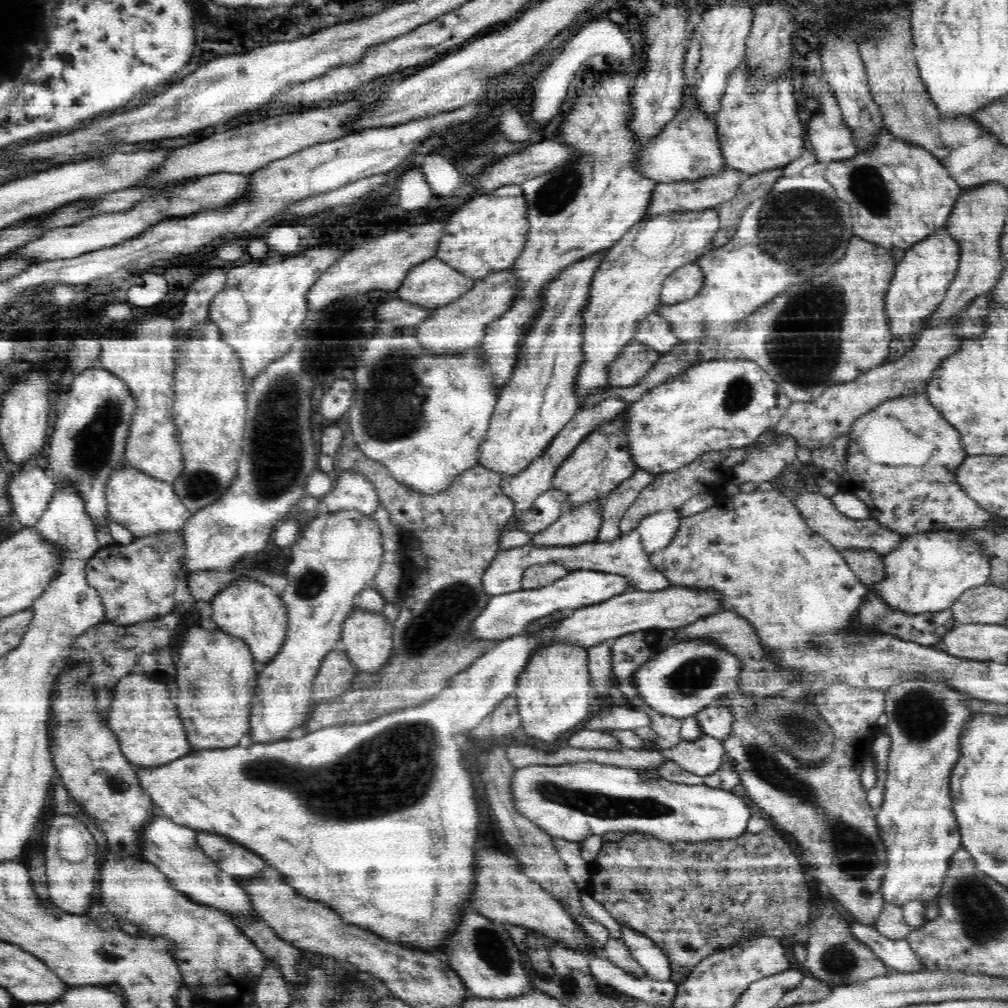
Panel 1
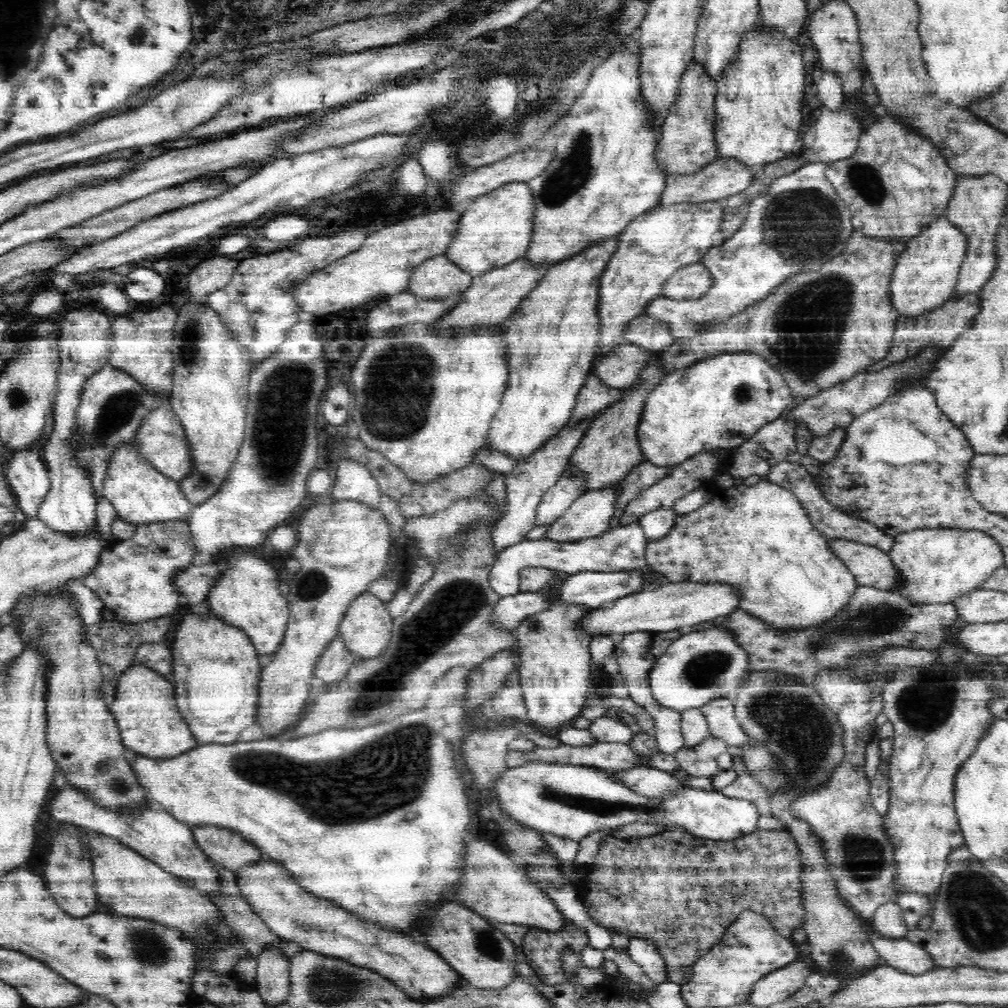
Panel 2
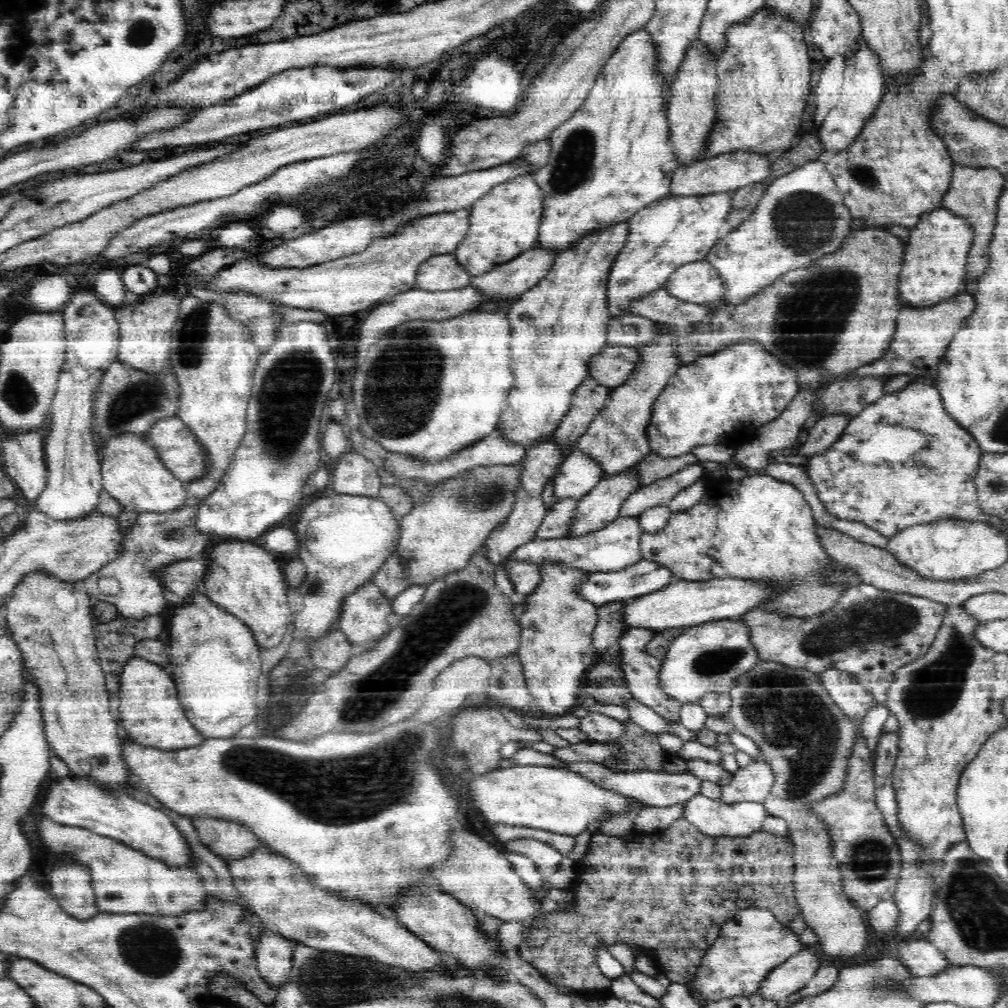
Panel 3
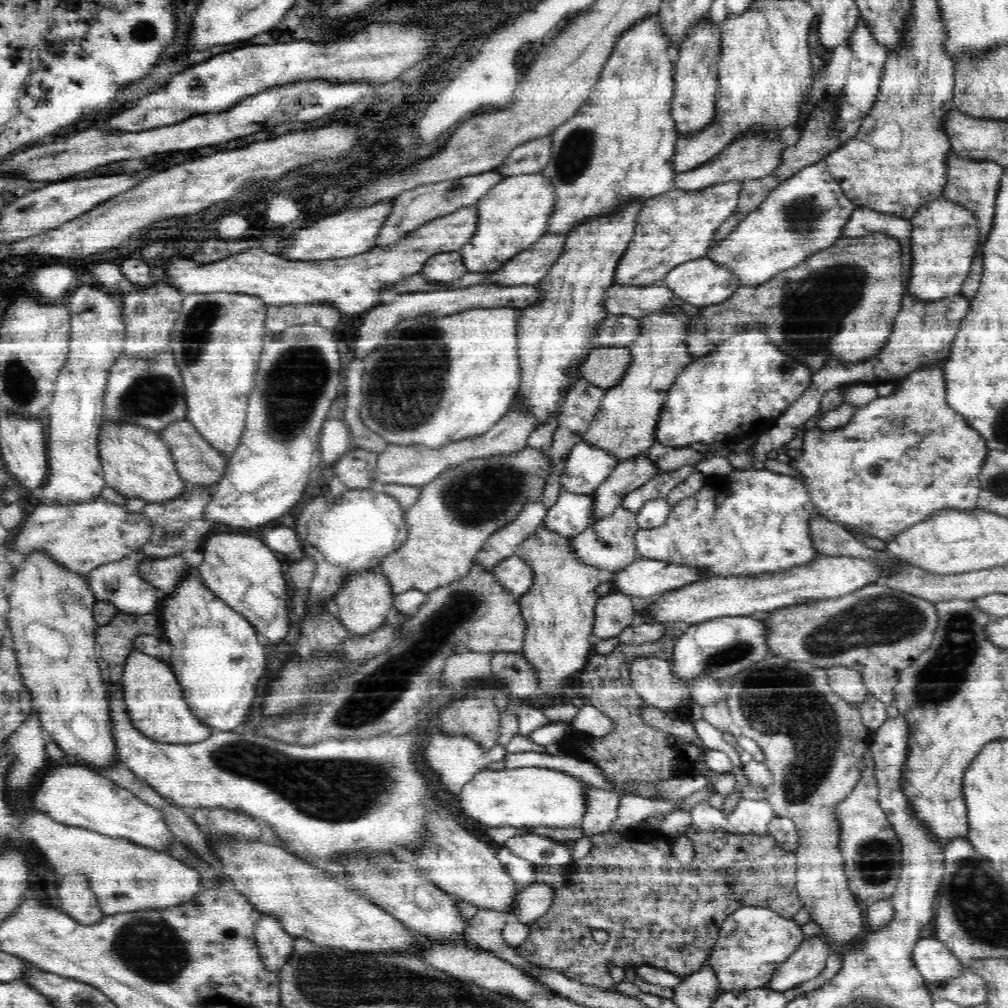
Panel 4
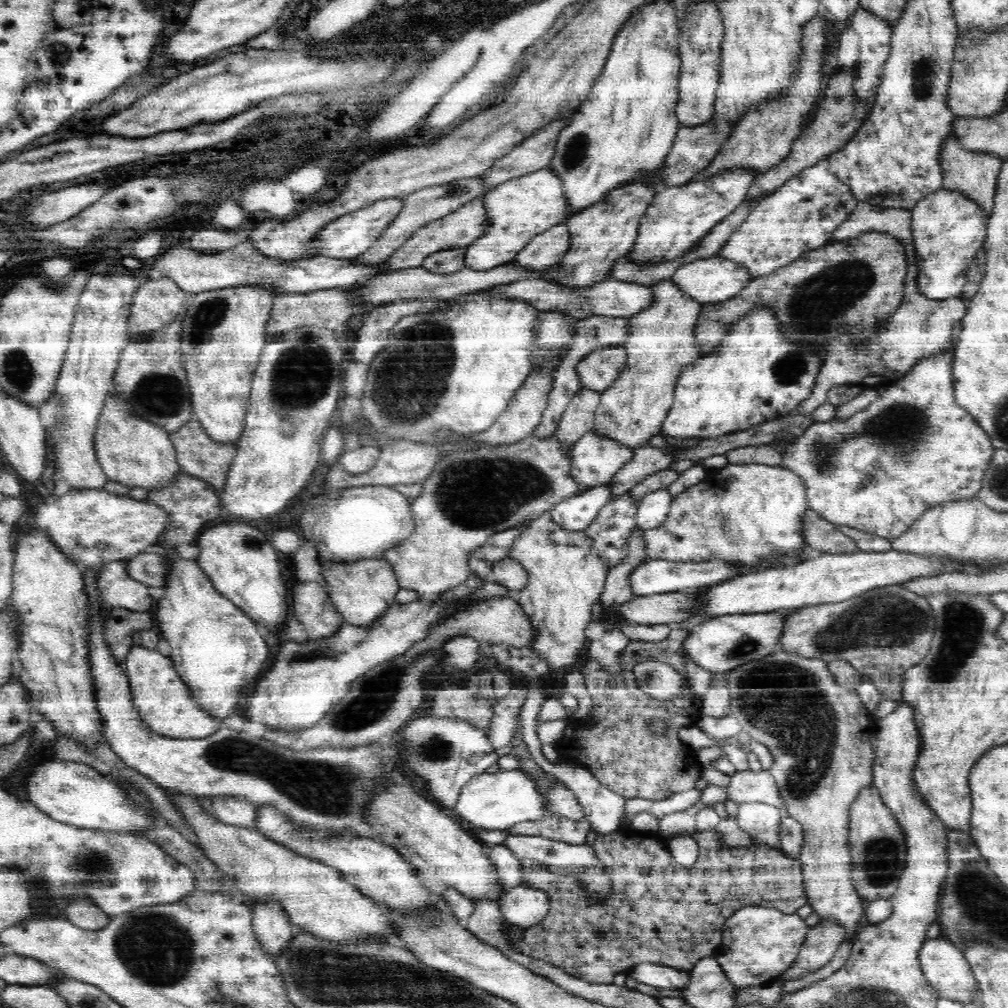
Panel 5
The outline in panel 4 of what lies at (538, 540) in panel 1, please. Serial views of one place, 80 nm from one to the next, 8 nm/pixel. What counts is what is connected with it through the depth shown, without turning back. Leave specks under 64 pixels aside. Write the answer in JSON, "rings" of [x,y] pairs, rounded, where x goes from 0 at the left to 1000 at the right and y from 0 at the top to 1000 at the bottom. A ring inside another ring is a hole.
{"rings":[[[633,450],[621,458],[613,459],[606,466],[605,472],[589,486],[589,500],[586,520],[605,512],[609,504],[613,504],[619,493],[641,477],[647,476],[650,470],[650,458]]]}

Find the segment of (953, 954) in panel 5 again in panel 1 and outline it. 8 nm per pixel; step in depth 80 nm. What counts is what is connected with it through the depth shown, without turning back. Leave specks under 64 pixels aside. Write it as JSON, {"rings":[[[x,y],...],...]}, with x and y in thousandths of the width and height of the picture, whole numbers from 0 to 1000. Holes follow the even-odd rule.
{"rings":[[[847,914],[845,917],[847,928],[861,937],[866,945],[880,958],[891,964],[911,964],[917,962],[913,947],[907,943],[900,932],[883,933],[873,927],[869,920],[856,919]]]}

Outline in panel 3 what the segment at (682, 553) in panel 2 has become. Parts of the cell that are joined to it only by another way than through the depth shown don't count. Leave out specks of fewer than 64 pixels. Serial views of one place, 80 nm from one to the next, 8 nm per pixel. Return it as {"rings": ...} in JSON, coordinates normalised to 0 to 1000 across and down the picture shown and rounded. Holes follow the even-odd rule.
{"rings":[[[747,468],[742,472],[734,476],[727,476],[722,473],[721,476],[716,476],[712,480],[704,485],[697,492],[696,496],[690,500],[682,503],[681,505],[675,505],[671,509],[667,509],[665,516],[662,517],[661,524],[655,525],[653,528],[641,528],[634,533],[635,548],[637,554],[640,556],[651,557],[653,561],[661,562],[661,563],[668,565],[669,569],[672,569],[676,576],[702,576],[710,573],[726,573],[735,575],[765,575],[771,579],[773,583],[773,591],[767,594],[762,600],[755,602],[756,605],[771,605],[776,609],[791,610],[791,611],[809,611],[815,609],[817,605],[821,605],[825,600],[829,599],[829,596],[836,591],[839,585],[843,582],[823,582],[823,580],[817,580],[815,578],[815,565],[819,563],[819,561],[825,561],[825,557],[819,549],[819,545],[815,543],[815,537],[812,535],[810,531],[810,520],[807,515],[807,507],[805,501],[799,496],[799,491],[784,477],[776,477],[772,473],[766,473],[762,469]]]}

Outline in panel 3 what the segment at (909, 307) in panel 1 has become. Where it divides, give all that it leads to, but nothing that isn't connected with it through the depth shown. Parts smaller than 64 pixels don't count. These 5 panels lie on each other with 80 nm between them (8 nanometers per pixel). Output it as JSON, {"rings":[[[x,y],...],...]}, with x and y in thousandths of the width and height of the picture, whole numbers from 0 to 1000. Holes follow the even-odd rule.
{"rings":[[[931,203],[913,215],[897,247],[891,280],[895,302],[928,303],[955,289],[965,229],[961,216],[954,216],[937,203]]]}

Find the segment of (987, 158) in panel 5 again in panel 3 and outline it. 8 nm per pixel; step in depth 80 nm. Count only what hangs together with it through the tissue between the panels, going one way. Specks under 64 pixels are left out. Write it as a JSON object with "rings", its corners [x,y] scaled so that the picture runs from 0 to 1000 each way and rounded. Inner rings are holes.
{"rings":[[[946,162],[943,165],[942,187],[939,188],[936,198],[938,206],[944,207],[954,216],[961,216],[965,222],[965,244],[961,250],[958,270],[956,272],[956,284],[962,280],[971,280],[975,268],[979,264],[979,244],[985,233],[990,210],[990,196],[994,192],[997,177],[994,172],[985,165],[966,166],[964,164],[952,164]]]}

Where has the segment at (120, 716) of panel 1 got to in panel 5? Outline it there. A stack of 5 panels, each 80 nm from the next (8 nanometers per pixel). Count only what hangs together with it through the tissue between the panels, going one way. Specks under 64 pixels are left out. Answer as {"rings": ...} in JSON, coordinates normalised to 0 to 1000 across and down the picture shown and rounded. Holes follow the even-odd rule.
{"rings":[[[133,640],[125,651],[123,666],[127,668],[133,699],[136,700],[143,717],[153,726],[167,731],[196,733],[212,728],[221,720],[222,716],[218,712],[204,707],[204,704],[196,700],[191,684],[184,679],[170,653],[164,649],[155,644]]]}

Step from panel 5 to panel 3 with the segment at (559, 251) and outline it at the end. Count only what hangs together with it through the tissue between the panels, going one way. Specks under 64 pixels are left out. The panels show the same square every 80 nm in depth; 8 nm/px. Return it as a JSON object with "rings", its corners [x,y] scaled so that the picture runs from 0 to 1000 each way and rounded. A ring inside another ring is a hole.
{"rings":[[[532,243],[522,250],[518,250],[514,254],[508,256],[504,260],[497,262],[496,265],[489,269],[471,274],[467,277],[467,283],[475,288],[479,299],[474,301],[469,308],[475,310],[494,310],[494,308],[502,309],[502,306],[497,306],[500,298],[508,298],[512,294],[517,294],[517,291],[530,286],[543,272],[546,265],[550,262],[554,254],[554,249],[549,245],[538,245]]]}

